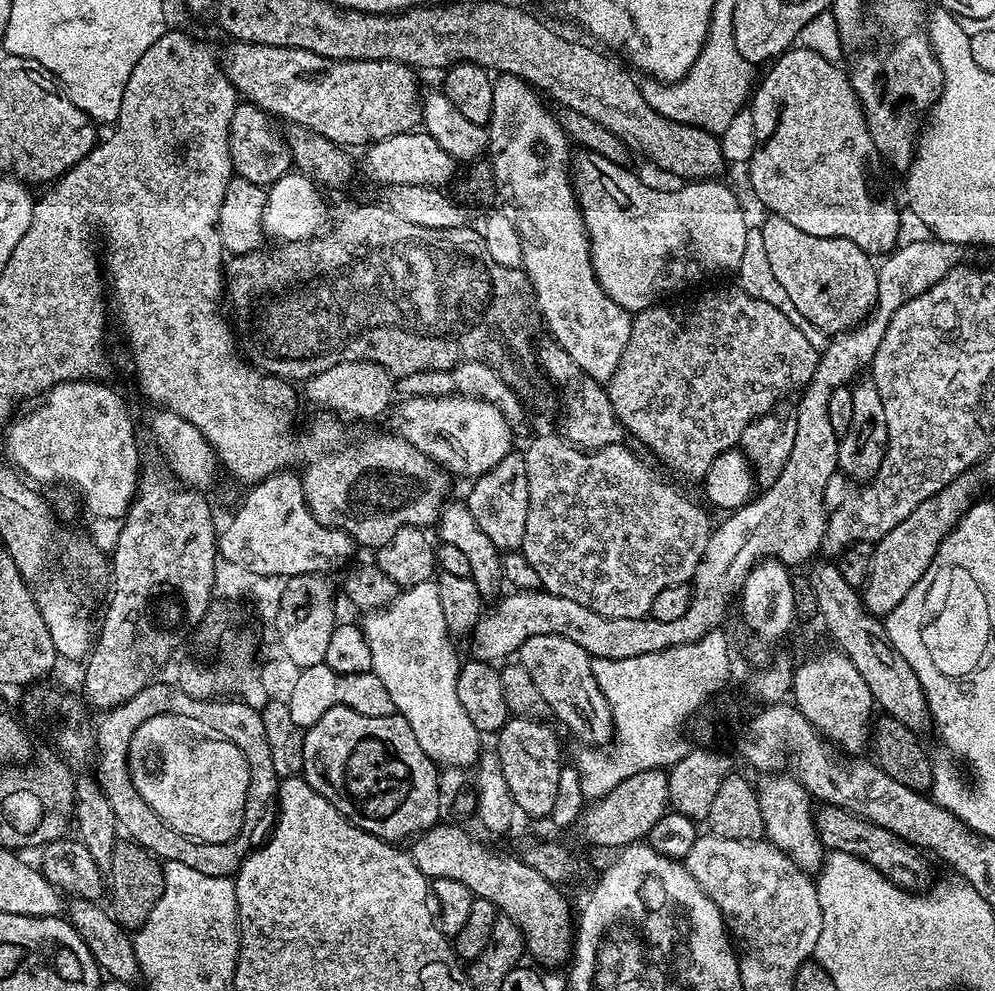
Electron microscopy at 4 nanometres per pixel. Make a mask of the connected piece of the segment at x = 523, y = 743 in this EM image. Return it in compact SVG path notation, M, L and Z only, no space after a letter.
M524 716L510 718L502 725L495 737L494 753L501 764L510 794L522 806L529 818L551 817L558 791L560 740L551 728L551 723L542 720L527 720Z

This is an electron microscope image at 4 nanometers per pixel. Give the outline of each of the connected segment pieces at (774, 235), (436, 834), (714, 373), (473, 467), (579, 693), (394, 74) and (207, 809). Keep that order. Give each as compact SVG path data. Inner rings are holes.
M769 215L759 229L770 266L774 269L774 278L778 278L782 290L786 290L790 302L794 302L802 318L829 334L846 332L869 319L878 294L877 265L869 253L846 238L818 238L814 234L806 234L798 230L798 226L790 226L790 222L781 216Z
M447 822L438 823L415 837L410 844L410 855L424 876L432 880L454 879L468 887L473 897L495 904L507 919L520 927L529 957L544 964L560 964L569 959L574 947L574 908L572 912L557 885L526 866L522 858L499 856L482 841L472 840L466 829Z
M738 286L732 288L716 288L713 292L708 292L705 296L696 296L693 300L688 300L685 304L676 304L672 309L667 308L667 303L661 302L651 308L642 310L632 316L632 329L630 330L630 342L626 342L626 350L622 350L622 358L614 370L614 374L606 381L606 389L610 398L610 403L614 408L614 414L620 420L625 433L629 437L636 439L644 448L649 448L666 467L672 472L677 472L684 480L703 481L704 475L714 462L724 451L735 449L742 438L742 430L751 420L756 420L760 416L769 415L772 408L779 400L787 398L791 392L795 394L803 393L808 384L814 378L814 370L820 361L820 352L810 346L810 342L782 310L770 306L770 302L762 302L750 294L746 294Z
M453 394L436 398L401 399L390 412L389 427L451 475L475 479L493 469L512 451L514 430L497 407L470 396Z
M538 634L528 638L517 652L534 686L546 699L549 711L571 730L582 746L607 747L615 739L611 704L606 700L594 674L592 661L582 646L557 635Z
M244 40L228 42L222 52L222 67L226 78L237 90L237 93L245 101L257 104L272 118L281 116L288 124L301 124L304 128L314 130L322 134L322 138L330 138L330 142L347 146L349 149L363 149L365 146L379 142L379 140L390 138L391 135L398 135L400 132L411 132L421 123L422 120L422 92L416 89L417 73L409 68L407 64L397 60L331 60L322 58L322 54L314 54L310 50L298 50L297 48L287 48L286 46L262 46L261 44L248 44Z
M151 714L134 730L132 741L128 744L128 767L132 778L132 786L138 790L138 794L158 814L158 818L172 828L178 834L182 834L191 840L198 840L202 844L225 844L235 840L240 831L244 829L244 811L248 805L248 787L250 786L250 766L234 746L234 742L219 738L203 740L191 732L189 725L179 716L158 716ZM156 748L160 755L160 765L156 772L148 772L148 764L144 759L148 751Z

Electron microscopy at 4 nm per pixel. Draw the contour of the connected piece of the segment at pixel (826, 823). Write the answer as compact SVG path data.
M825 804L817 807L814 819L820 841L824 843L828 852L854 854L854 858L864 860L870 866L874 866L887 880L894 882L902 889L924 890L929 887L928 864L923 860L925 857L922 855L921 849L917 848L915 844L908 844L890 830L886 830L850 810L842 810L842 806Z

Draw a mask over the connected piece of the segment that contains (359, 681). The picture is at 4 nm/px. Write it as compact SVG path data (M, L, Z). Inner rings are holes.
M321 663L297 671L295 675L296 681L292 684L292 693L286 696L286 703L290 710L290 718L294 718L294 722L302 730L311 728L318 722L318 718L322 718L322 714L326 714L326 710L331 708L349 708L358 714L370 714L370 718L382 718L396 712L382 678L378 678L371 671L336 673L330 666Z

